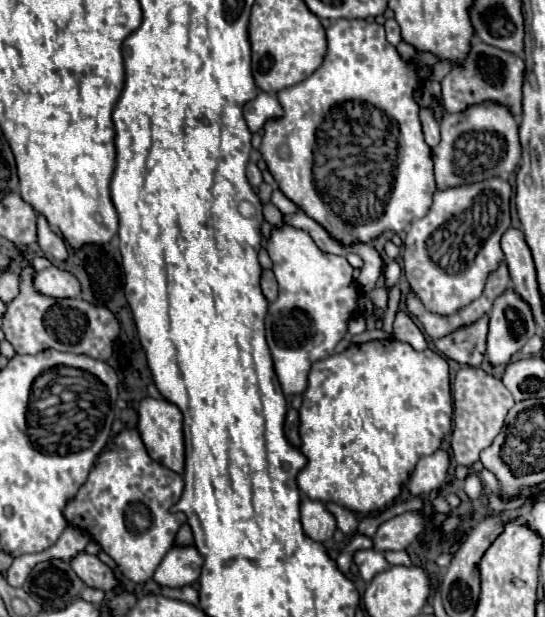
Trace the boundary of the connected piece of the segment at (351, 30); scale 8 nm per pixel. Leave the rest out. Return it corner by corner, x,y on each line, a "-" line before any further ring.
335,20
329,28
327,28
327,42
329,42
329,50
325,56
325,62
303,82
299,82
297,86
285,88
277,94
281,106
283,106
283,116
265,124
265,134
263,134
263,142
261,142
261,156
269,168
269,172
273,174
279,190
293,202
297,204
297,208
301,212
305,212
309,218
313,218
317,224
321,224
331,238
335,238
339,244
343,246
351,246
351,244
373,244
377,236
381,236
383,232
391,230
391,232
403,232
413,220
425,216
425,212
431,206
433,200
433,192
435,188
435,178
433,178
433,160
431,160
431,148
425,144
423,140
423,132
421,132
421,122
419,122
419,106
413,100
413,92
419,88
419,80
415,76
415,72
411,68
407,68
407,64
401,60
401,56
397,54
397,50
387,44
385,40
385,30
383,26
379,26
377,22
365,22
365,20

